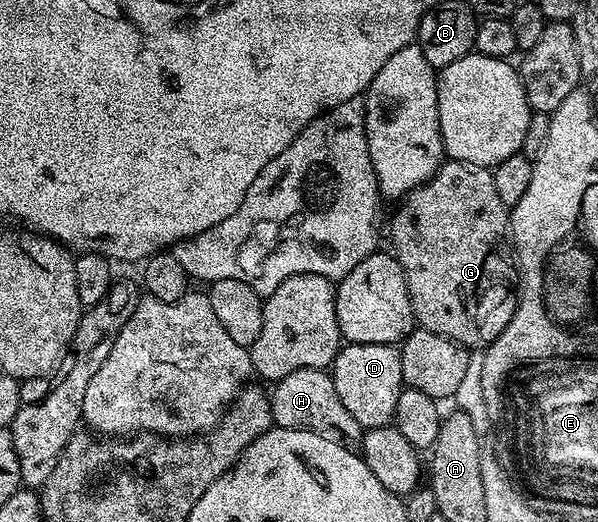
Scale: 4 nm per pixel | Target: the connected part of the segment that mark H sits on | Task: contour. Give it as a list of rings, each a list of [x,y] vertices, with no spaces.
[[[304,368],[287,374],[272,385],[269,401],[274,425],[278,428],[305,428],[338,442],[357,442],[363,435],[361,424],[355,422],[355,417],[347,410],[347,406],[339,402],[333,377],[324,368]]]

